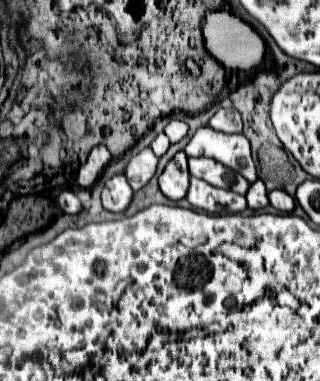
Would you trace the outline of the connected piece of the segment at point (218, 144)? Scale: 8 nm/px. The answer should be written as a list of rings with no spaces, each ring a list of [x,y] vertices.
[[[209,126],[197,128],[183,148],[187,156],[207,156],[239,172],[249,182],[257,180],[257,168],[251,156],[249,140],[243,134],[225,134]]]

